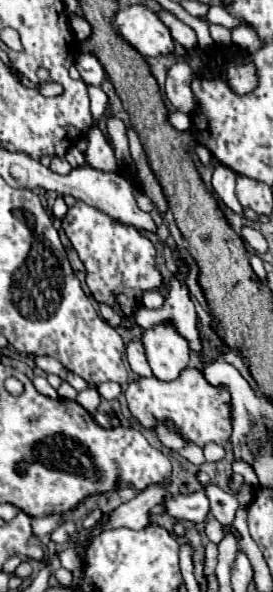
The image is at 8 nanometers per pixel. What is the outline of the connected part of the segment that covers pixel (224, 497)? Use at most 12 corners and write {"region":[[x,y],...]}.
{"region":[[197,473],[205,487],[211,513],[221,525],[229,527],[239,541],[233,527],[237,499],[209,483],[205,473]]}

